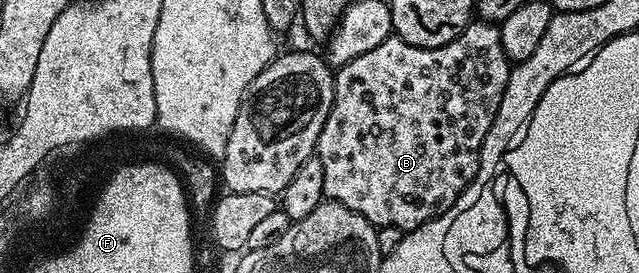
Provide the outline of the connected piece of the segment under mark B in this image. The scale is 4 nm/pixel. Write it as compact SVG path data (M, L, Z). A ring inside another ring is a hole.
M470 22L451 42L438 48L420 48L403 42L395 34L375 50L367 50L367 54L359 54L359 58L351 58L351 62L340 65L333 77L333 105L331 114L327 114L327 122L323 122L323 130L317 139L315 154L319 162L323 162L323 190L325 200L334 200L347 210L355 210L355 214L363 214L367 222L378 229L383 226L395 226L400 232L407 233L423 226L436 216L441 216L465 192L465 188L476 178L482 159L482 146L486 134L495 122L495 114L499 110L499 102L503 102L503 90L509 81L511 62L501 45L501 30L496 23Z

